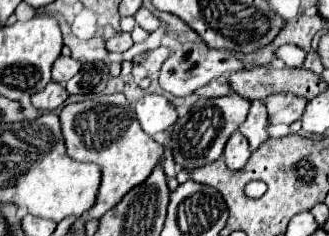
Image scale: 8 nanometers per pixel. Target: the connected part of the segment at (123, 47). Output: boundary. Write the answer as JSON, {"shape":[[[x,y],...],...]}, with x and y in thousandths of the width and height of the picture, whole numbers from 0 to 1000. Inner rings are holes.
{"shape":[[[362,140],[362,148],[350,148],[350,157],[337,157],[337,165],[319,174],[319,208],[325,208],[331,225],[374,225],[374,216],[386,216],[398,191],[404,191],[404,165],[398,165],[392,140]]]}

